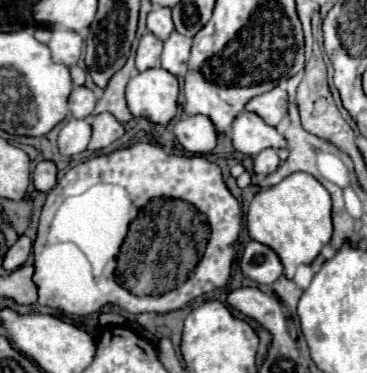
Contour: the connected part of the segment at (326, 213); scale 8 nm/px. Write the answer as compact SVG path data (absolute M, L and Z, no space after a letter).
M296 172L284 178L280 184L260 190L250 202L246 214L246 226L256 242L268 244L284 264L284 276L294 278L300 264L312 264L320 250L330 244L332 220L330 220L330 194L310 174Z

